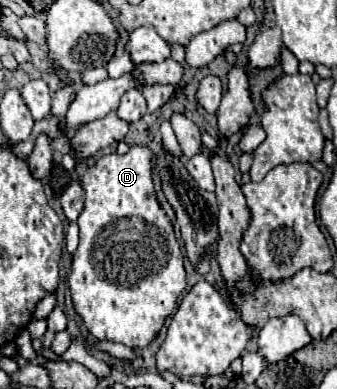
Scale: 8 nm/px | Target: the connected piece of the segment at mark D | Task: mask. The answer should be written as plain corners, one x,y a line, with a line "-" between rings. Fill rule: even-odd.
131,146
123,156
107,154
99,158
85,172
81,186
85,192
85,206
77,220
79,248
73,256
69,274
73,308
97,340
119,342
129,348
145,348
163,328
165,318
177,308
177,298
185,290
183,254
175,240
173,224
155,196
151,150
145,146

